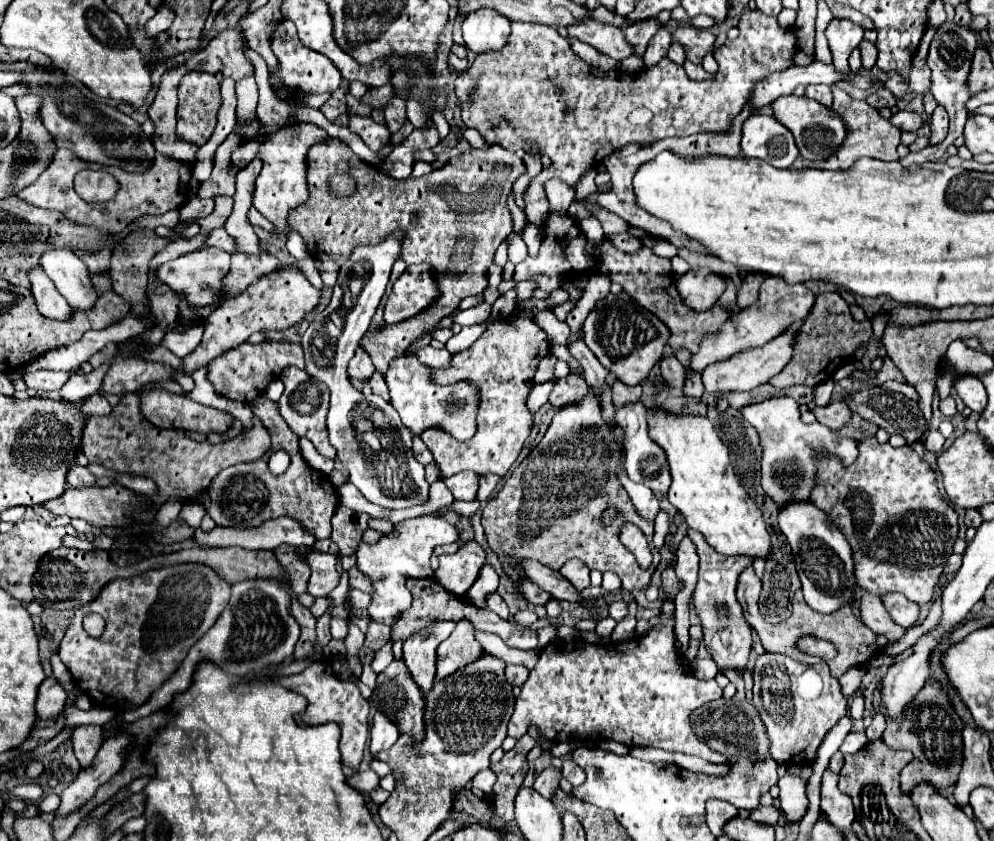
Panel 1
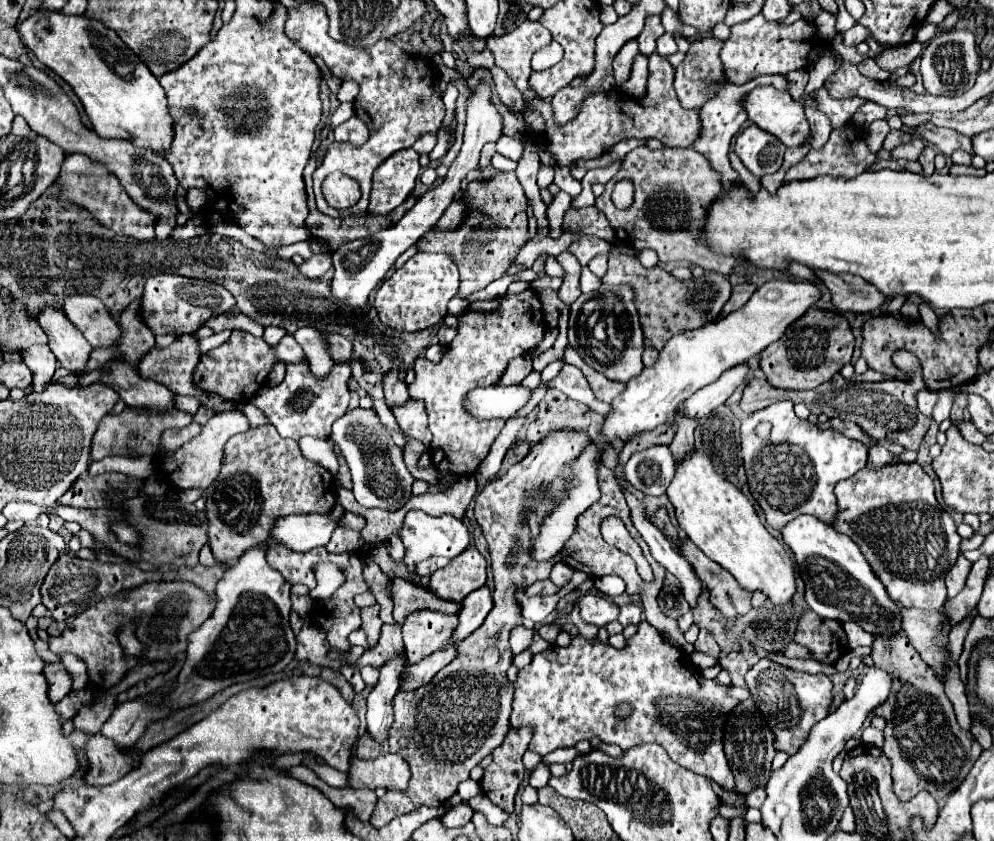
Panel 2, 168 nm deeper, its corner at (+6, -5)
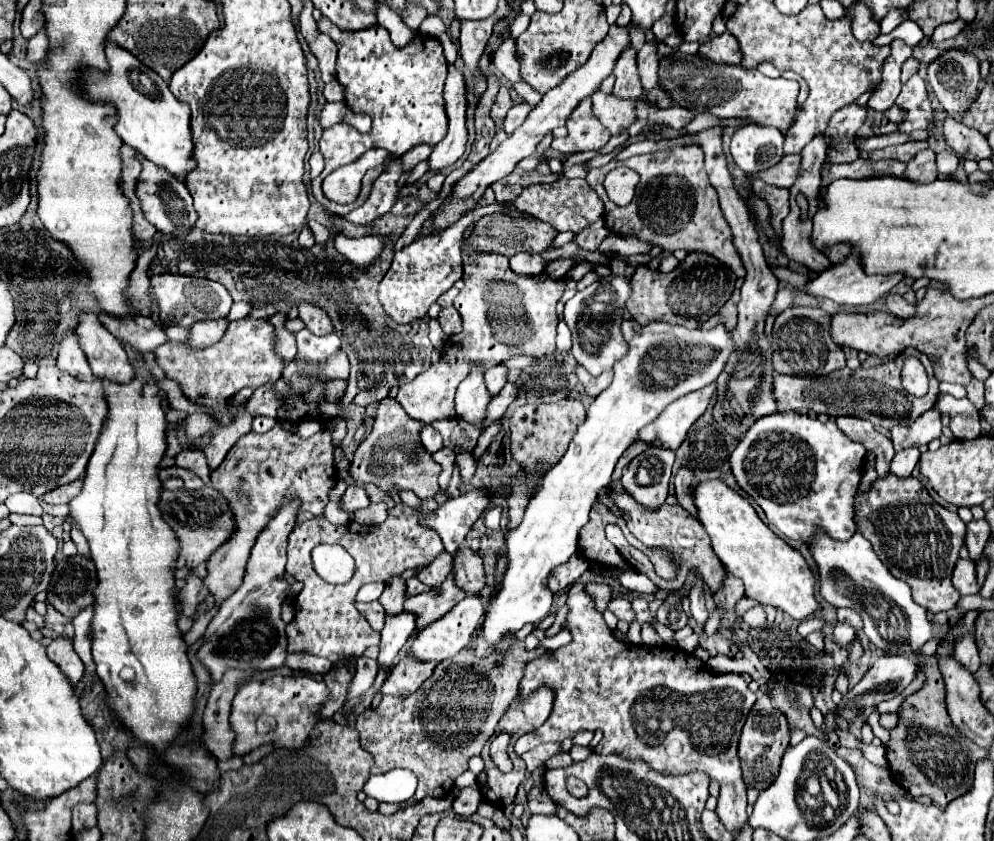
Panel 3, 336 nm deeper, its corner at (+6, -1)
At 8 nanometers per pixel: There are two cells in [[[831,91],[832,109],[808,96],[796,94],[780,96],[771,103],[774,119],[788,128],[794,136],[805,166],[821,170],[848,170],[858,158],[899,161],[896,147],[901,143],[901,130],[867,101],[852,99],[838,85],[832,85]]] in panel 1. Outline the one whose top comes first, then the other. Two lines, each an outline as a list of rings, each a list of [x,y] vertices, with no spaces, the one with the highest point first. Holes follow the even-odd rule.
[[[832,85],[833,111],[837,111],[838,116],[846,124],[845,142],[824,162],[807,162],[807,168],[821,170],[848,170],[858,158],[871,157],[880,161],[899,161],[897,148],[901,143],[901,130],[880,114],[878,109],[871,107],[867,101],[856,101],[850,95],[846,95],[838,85]]]
[[[796,94],[784,95],[774,100],[771,105],[774,119],[792,133],[798,152],[804,157],[805,163],[824,162],[840,148],[842,142],[845,142],[846,124],[840,119],[837,111],[824,107],[815,99]]]

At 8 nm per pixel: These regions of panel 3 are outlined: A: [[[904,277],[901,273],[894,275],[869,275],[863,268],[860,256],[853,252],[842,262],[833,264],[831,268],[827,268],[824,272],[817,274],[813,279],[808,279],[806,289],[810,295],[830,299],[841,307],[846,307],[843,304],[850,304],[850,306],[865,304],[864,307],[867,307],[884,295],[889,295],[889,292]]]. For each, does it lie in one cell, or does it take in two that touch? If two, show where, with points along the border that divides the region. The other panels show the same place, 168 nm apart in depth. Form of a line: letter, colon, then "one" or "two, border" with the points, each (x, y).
A: one

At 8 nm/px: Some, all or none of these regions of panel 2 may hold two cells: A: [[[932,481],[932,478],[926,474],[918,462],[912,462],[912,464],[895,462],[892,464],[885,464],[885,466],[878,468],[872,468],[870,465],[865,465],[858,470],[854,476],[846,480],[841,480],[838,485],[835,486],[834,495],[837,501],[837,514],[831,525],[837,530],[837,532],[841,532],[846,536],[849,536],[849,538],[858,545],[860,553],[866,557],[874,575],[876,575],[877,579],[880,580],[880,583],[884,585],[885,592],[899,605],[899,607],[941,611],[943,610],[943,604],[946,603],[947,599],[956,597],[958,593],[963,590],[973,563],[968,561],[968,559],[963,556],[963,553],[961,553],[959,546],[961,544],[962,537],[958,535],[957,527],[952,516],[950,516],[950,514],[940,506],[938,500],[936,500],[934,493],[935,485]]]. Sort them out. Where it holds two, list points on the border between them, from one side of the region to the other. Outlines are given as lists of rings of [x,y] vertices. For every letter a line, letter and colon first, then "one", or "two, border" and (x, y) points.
A: two, border (960, 552), (944, 574), (947, 598)

